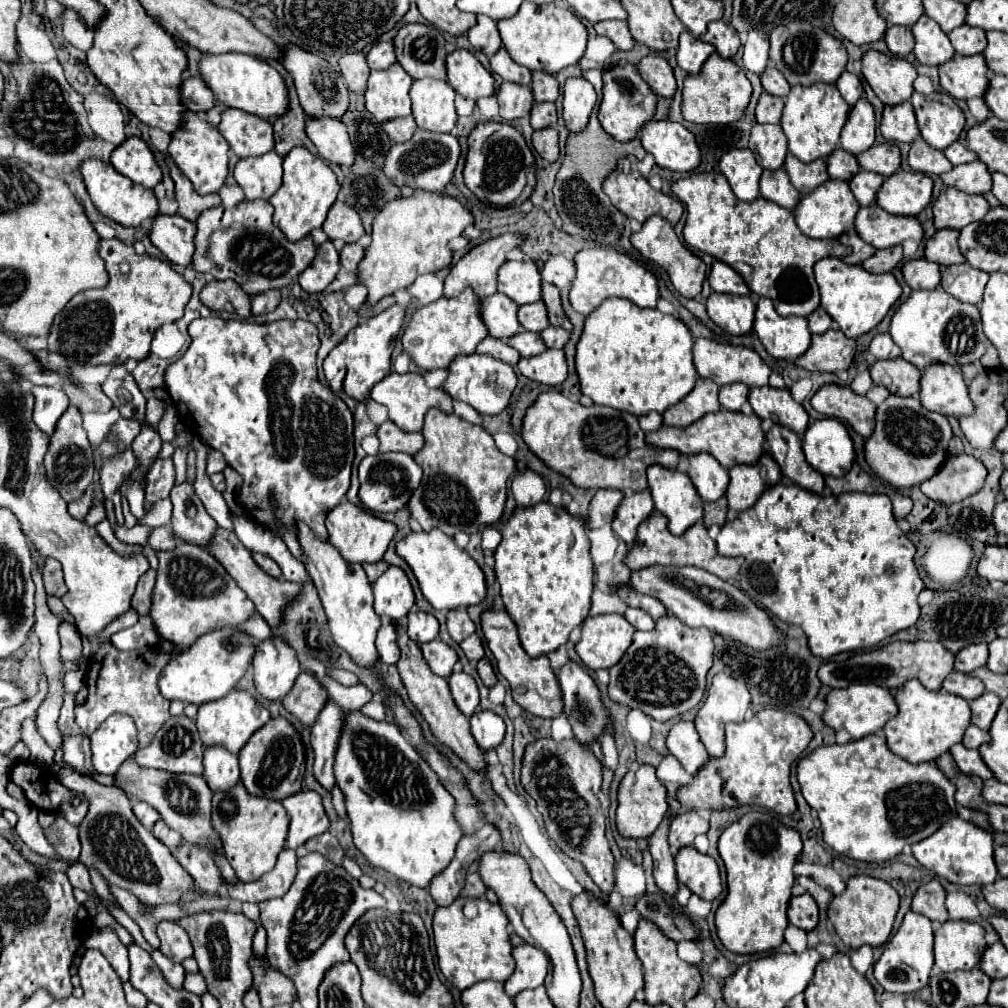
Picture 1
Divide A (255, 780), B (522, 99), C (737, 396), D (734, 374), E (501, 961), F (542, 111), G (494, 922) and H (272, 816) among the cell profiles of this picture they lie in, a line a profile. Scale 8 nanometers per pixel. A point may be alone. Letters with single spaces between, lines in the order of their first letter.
A
B
C
D
E G
F
H

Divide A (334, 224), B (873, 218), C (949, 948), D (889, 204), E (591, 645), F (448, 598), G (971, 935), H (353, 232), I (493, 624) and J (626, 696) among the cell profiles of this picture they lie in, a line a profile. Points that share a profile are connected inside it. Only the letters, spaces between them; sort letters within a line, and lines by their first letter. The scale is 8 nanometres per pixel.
A H
B
C G
D
E
F
I
J

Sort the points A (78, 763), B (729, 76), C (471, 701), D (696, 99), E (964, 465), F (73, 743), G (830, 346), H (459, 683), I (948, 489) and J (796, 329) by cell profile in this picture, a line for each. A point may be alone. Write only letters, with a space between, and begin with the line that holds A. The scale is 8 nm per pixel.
A F
B D
C H
E I
G
J

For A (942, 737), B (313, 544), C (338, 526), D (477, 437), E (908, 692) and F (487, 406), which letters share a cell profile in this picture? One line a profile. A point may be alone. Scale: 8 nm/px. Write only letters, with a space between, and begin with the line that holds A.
A E
B
C
D
F

